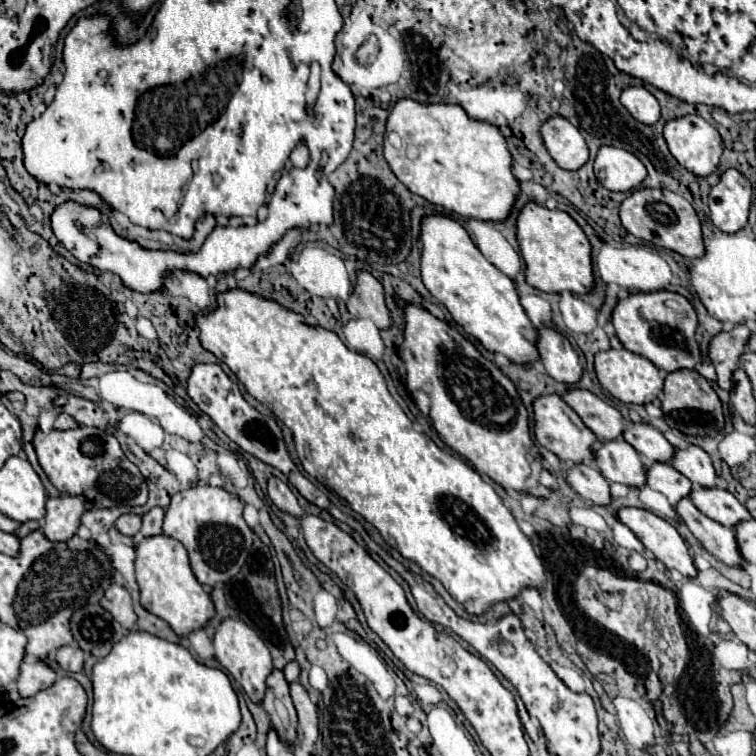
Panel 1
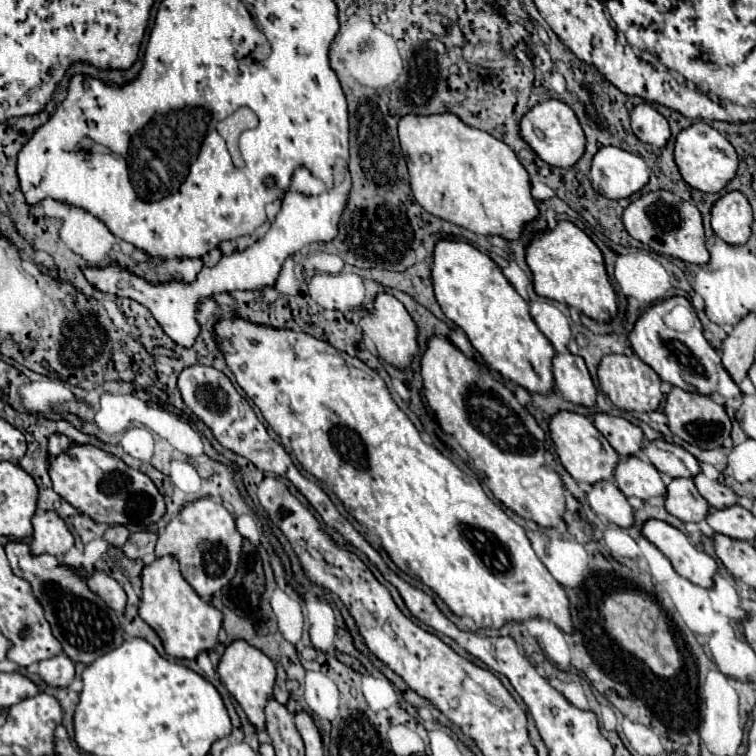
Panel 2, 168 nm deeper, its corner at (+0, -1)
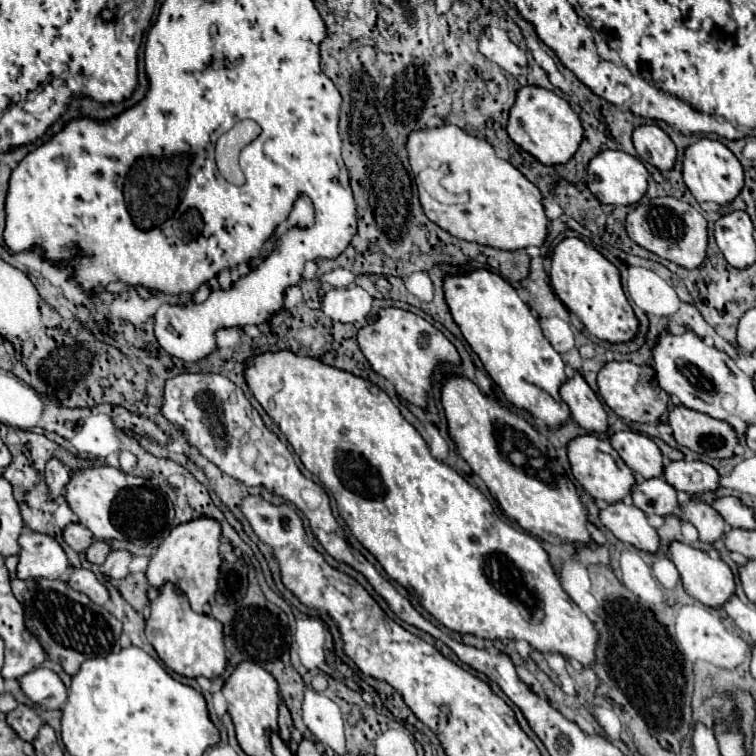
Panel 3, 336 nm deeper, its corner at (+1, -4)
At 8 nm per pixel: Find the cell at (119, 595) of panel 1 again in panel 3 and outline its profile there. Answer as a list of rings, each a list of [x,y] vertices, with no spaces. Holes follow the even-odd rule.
[[[74,569],[68,583],[76,591],[88,595],[96,605],[104,605],[110,599],[110,591],[98,581],[98,577],[90,569]]]

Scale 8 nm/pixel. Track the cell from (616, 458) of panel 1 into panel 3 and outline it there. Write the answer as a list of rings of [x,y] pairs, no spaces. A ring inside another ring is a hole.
[[[652,477],[634,483],[632,501],[646,515],[672,515],[678,509],[676,489],[664,477]]]

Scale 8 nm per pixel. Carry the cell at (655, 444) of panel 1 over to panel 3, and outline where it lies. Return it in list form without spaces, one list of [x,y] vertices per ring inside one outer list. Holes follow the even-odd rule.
[[[668,461],[662,475],[674,489],[692,497],[718,489],[718,473],[704,461]]]

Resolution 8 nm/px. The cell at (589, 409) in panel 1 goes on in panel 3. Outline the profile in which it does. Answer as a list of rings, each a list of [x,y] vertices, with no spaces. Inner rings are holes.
[[[626,429],[626,431],[612,433],[610,445],[620,453],[624,463],[634,473],[638,473],[646,479],[662,475],[664,457],[662,457],[658,445],[650,437]]]

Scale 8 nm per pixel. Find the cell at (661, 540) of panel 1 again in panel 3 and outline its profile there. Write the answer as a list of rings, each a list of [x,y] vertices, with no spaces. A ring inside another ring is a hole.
[[[672,541],[668,545],[668,557],[676,565],[676,569],[678,569],[680,577],[682,577],[684,589],[686,589],[686,593],[690,597],[702,601],[704,605],[720,607],[724,601],[728,601],[730,595],[734,595],[734,575],[732,575],[730,567],[722,559],[712,559],[704,551],[694,549],[694,547],[690,547],[686,543],[680,543],[680,541]]]

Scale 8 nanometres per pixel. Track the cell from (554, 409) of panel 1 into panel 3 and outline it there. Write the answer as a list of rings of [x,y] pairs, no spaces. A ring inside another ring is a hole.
[[[584,433],[584,435],[570,439],[566,451],[568,451],[568,461],[570,461],[574,479],[592,497],[610,503],[610,501],[622,501],[626,495],[630,495],[630,489],[632,489],[636,477],[626,467],[626,463],[620,459],[618,451],[606,439],[600,439],[598,435],[592,435],[592,433]]]

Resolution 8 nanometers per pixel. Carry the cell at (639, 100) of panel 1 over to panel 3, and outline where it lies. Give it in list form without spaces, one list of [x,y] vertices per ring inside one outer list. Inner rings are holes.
[[[646,123],[636,127],[632,141],[642,161],[648,161],[658,169],[672,169],[676,161],[676,145],[658,125]]]

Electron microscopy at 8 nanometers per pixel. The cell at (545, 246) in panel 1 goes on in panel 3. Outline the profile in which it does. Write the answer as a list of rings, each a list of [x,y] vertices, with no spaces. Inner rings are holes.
[[[566,237],[556,245],[550,265],[550,287],[554,295],[568,307],[568,311],[574,313],[598,339],[622,343],[636,335],[638,319],[622,291],[618,269],[582,239]]]

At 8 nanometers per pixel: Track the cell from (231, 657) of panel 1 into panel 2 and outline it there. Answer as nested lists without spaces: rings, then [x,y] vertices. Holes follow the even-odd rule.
[[[235,640],[227,646],[219,662],[217,674],[225,684],[225,688],[229,690],[229,694],[239,702],[239,706],[247,714],[247,720],[255,728],[255,732],[263,734],[265,732],[263,708],[273,698],[273,686],[275,686],[275,664],[271,662],[271,658],[267,658],[261,650],[249,646],[245,640]]]

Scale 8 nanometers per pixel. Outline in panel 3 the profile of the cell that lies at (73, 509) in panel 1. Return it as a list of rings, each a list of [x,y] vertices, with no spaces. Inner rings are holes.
[[[26,529],[18,541],[20,541],[20,563],[16,575],[20,579],[64,577],[68,569],[68,559],[62,545],[54,537]]]

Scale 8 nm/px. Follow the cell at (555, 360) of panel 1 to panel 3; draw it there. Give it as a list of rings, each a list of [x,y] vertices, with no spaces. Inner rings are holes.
[[[574,371],[574,375],[562,383],[560,397],[570,407],[572,419],[586,431],[604,433],[608,429],[606,411],[600,399],[578,371]]]

